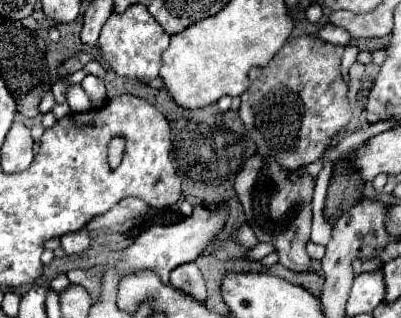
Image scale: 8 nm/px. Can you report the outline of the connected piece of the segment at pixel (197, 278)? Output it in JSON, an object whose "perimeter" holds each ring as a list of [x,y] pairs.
{"perimeter":[[[183,263],[181,267],[175,267],[171,271],[171,283],[183,291],[189,291],[189,295],[195,295],[195,299],[205,301],[205,281],[195,263]]]}

